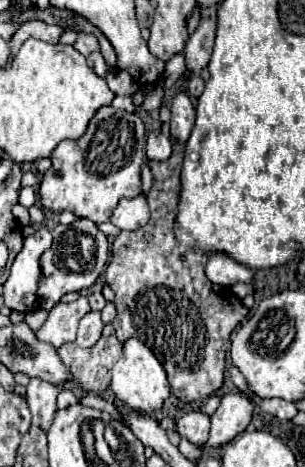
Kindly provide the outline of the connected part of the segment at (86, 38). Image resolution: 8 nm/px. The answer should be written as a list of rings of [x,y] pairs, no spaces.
[[[80,34],[80,38],[76,40],[74,48],[76,48],[82,56],[88,56],[88,54],[92,54],[92,52],[98,52],[98,50],[100,50],[100,44],[98,44],[98,40],[96,40],[94,34]]]

